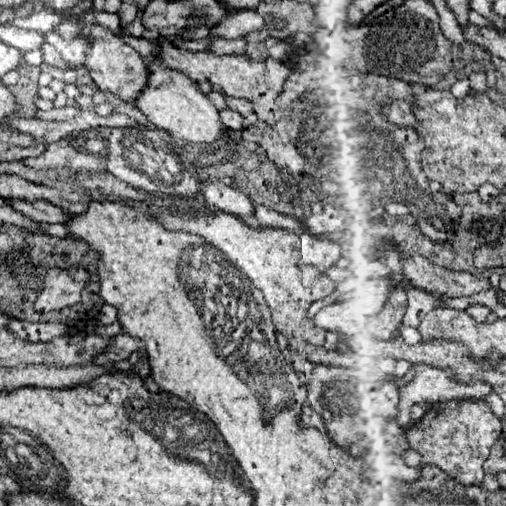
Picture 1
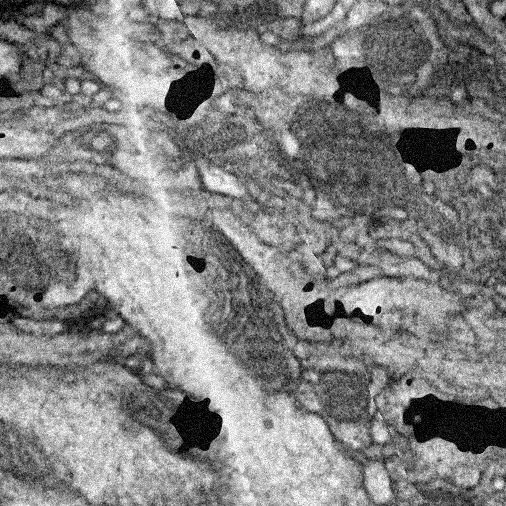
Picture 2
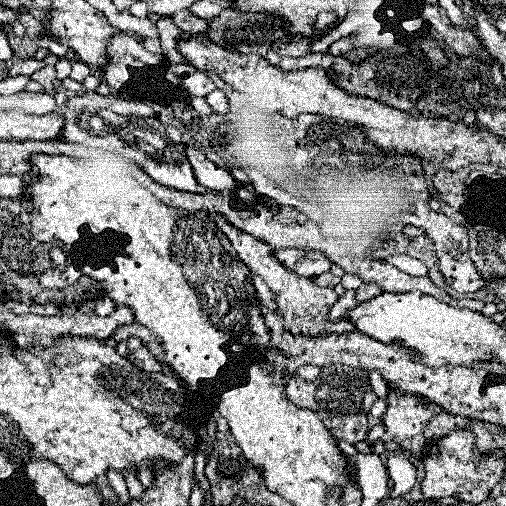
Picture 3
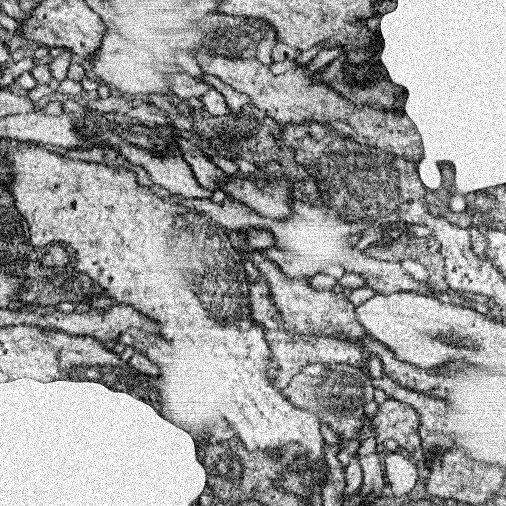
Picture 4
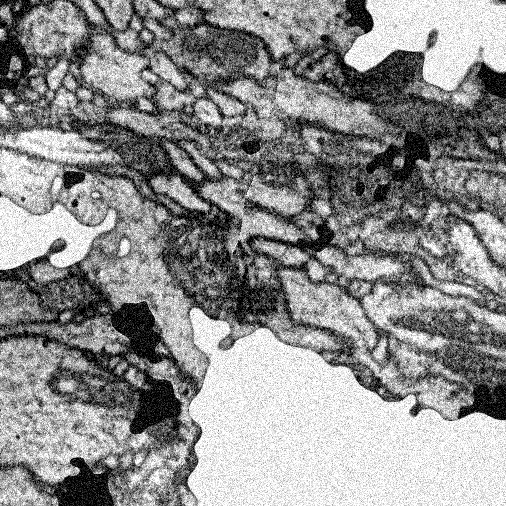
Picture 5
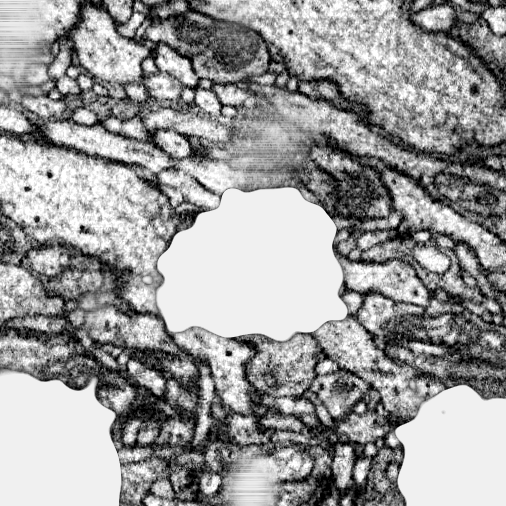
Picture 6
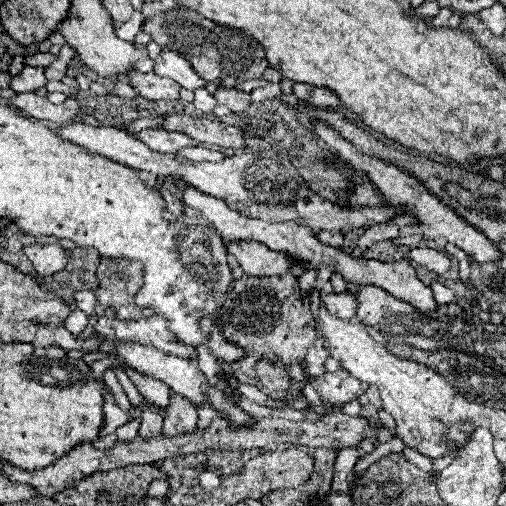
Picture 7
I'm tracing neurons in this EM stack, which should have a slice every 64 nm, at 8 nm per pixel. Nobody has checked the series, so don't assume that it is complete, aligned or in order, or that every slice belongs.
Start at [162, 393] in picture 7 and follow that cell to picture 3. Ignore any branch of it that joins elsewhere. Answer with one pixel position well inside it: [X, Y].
[141, 358]

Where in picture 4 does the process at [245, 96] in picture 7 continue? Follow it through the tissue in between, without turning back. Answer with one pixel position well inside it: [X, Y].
[236, 100]

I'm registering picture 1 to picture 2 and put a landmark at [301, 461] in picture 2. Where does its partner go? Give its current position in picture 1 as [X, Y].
[300, 477]

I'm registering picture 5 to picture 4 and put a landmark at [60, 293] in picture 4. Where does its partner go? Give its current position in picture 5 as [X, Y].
[57, 303]

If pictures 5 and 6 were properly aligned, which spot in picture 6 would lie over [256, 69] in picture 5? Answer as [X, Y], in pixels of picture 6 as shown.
[259, 59]

